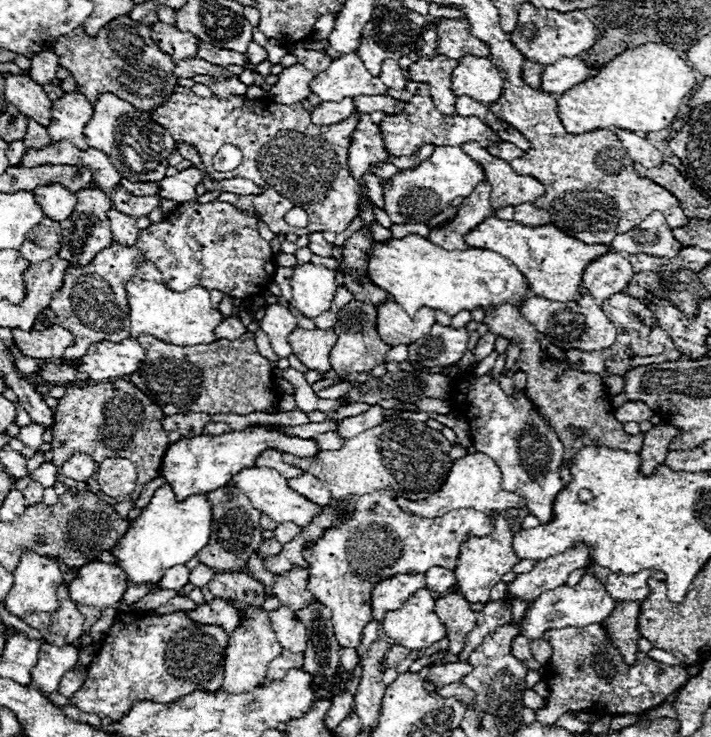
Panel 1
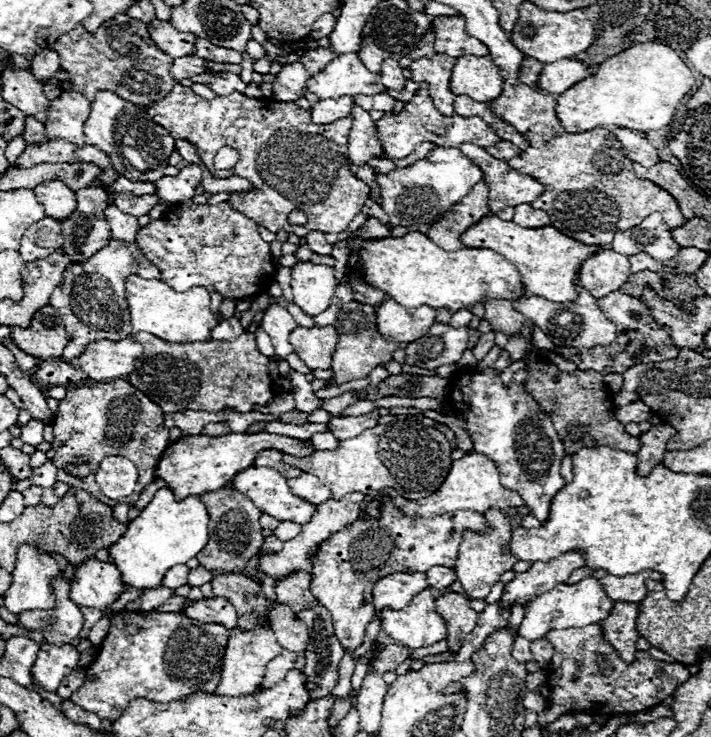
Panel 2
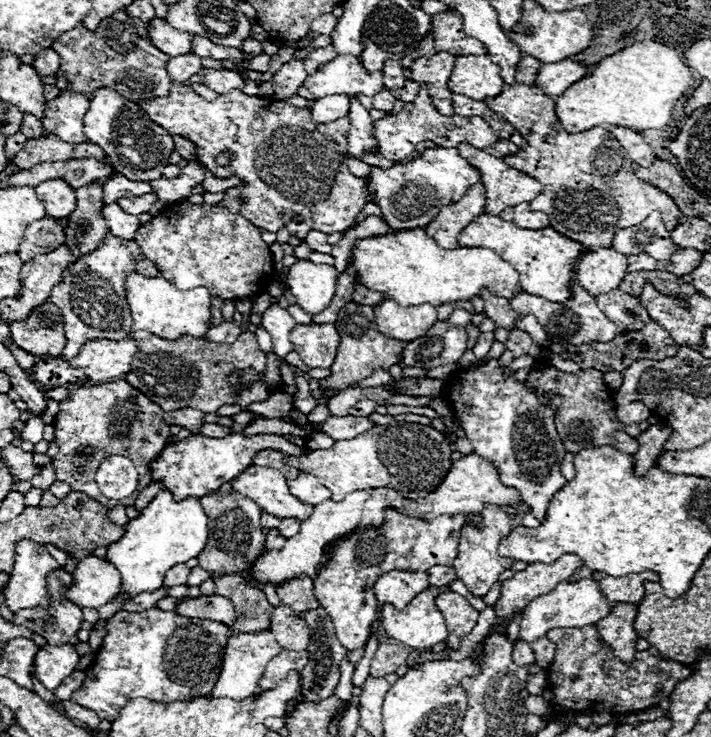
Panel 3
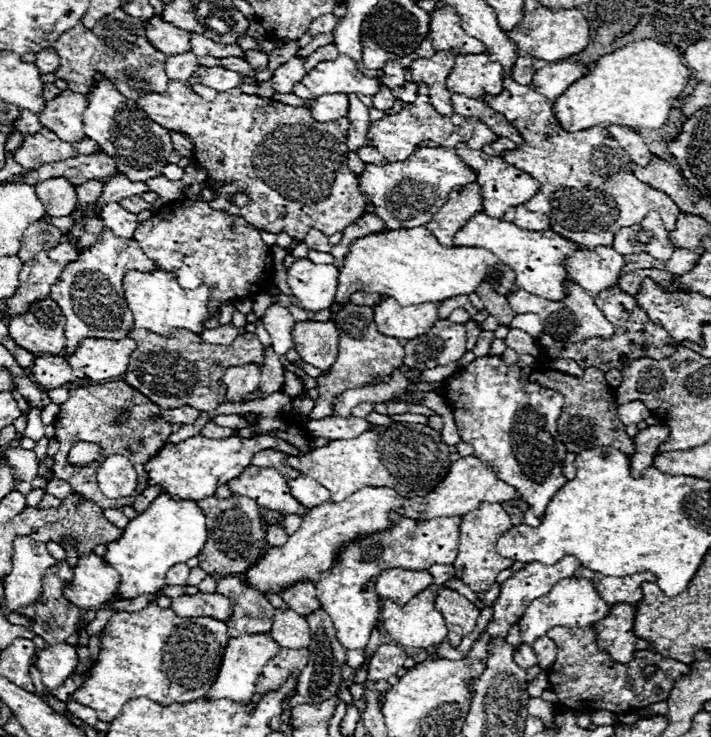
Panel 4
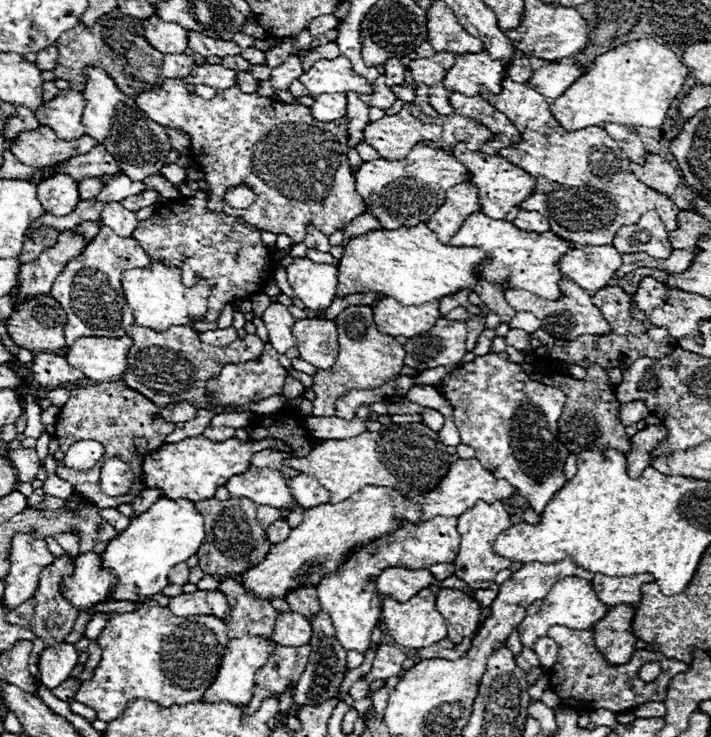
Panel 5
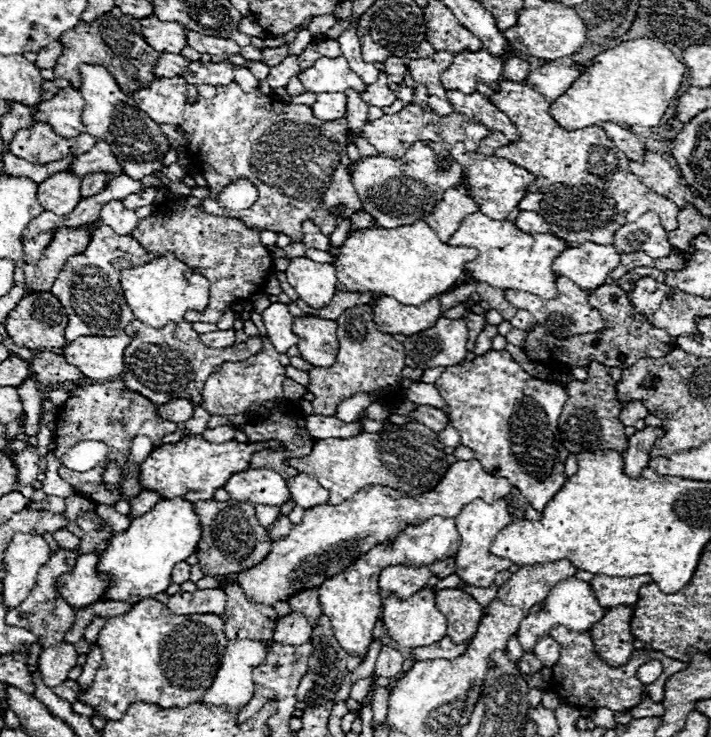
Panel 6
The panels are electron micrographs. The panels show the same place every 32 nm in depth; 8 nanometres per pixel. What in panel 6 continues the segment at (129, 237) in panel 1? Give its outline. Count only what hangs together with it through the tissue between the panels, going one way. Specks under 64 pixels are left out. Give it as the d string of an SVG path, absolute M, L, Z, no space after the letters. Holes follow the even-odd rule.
M112 200L110 204L104 204L100 212L100 222L110 226L120 236L130 236L132 230L138 226L138 216L136 212L124 208L124 204L120 204L118 200Z

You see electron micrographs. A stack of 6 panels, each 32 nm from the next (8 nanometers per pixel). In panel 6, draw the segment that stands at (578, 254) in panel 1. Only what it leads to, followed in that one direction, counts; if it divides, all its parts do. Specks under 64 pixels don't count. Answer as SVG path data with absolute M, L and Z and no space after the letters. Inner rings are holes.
M474 212L470 216L466 216L460 224L460 228L454 232L454 236L448 240L450 246L470 246L470 248L478 248L478 252L482 252L482 256L470 264L470 276L476 276L478 282L488 282L490 286L496 288L510 288L510 290L526 290L530 294L536 294L540 298L554 298L558 296L556 290L556 278L560 276L554 268L552 262L568 248L564 244L562 238L552 236L552 234L526 234L522 230L518 230L512 222L508 220L492 220L488 216L484 216L482 212Z

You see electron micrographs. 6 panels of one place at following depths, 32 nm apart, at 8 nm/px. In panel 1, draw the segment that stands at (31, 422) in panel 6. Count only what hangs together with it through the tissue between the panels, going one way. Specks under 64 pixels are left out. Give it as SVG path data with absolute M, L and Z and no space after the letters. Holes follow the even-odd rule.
M28 424L28 426L20 428L20 432L18 432L16 438L18 438L24 446L34 448L36 452L40 452L40 446L44 444L44 440L42 440L42 428L38 428L36 424Z

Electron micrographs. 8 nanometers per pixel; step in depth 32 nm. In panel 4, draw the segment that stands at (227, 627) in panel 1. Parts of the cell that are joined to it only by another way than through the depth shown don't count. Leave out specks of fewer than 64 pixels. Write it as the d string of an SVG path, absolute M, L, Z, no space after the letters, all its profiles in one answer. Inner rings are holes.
M198 592L196 596L180 596L172 600L172 610L178 616L208 616L214 620L228 622L232 618L232 604L226 600L226 596L218 594L202 594Z

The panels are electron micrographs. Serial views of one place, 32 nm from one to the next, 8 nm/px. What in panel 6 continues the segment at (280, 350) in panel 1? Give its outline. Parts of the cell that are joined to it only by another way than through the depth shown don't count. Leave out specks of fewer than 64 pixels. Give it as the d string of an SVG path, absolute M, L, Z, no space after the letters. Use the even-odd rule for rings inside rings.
M274 302L262 312L262 320L268 332L268 340L274 344L274 348L284 354L290 346L298 344L298 338L292 332L294 316L288 312L286 304Z

